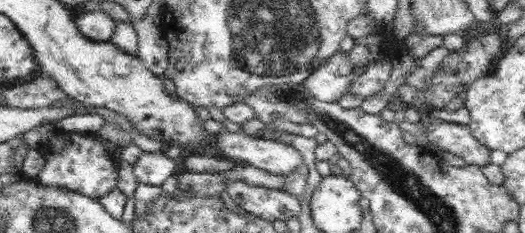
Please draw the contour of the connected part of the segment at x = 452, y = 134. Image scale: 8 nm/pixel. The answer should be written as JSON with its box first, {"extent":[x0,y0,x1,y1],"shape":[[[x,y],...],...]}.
{"extent":[427,123,492,165],"shape":[[[434,123],[427,131],[431,145],[463,158],[468,165],[492,164],[492,150],[472,135],[469,125]]]}

